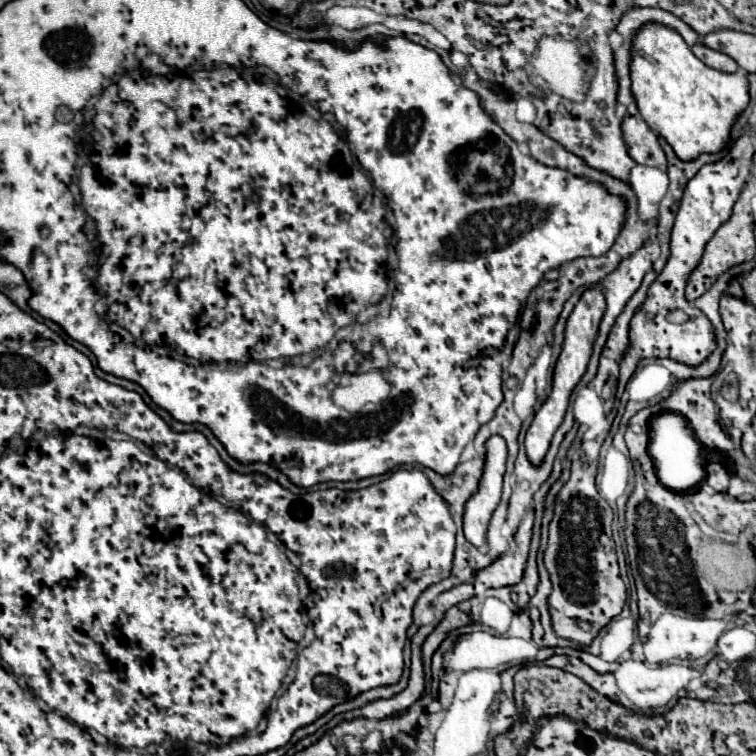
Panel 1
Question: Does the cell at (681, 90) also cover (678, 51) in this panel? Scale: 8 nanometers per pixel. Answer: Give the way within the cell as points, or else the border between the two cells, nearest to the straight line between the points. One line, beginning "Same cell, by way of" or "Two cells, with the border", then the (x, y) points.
Same cell, by way of (683, 71)

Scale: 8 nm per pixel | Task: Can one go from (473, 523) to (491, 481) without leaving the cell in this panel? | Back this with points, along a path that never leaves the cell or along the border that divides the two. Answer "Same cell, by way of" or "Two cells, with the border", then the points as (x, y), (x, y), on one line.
Same cell, by way of (488, 502)

